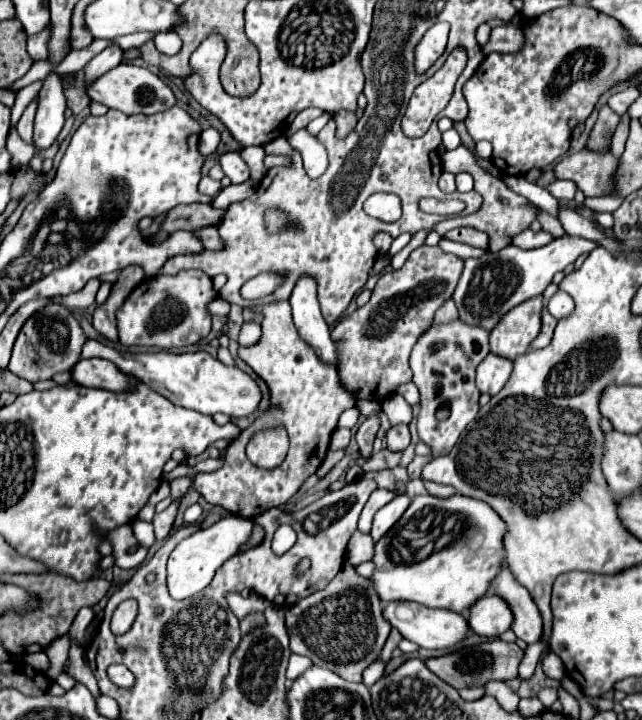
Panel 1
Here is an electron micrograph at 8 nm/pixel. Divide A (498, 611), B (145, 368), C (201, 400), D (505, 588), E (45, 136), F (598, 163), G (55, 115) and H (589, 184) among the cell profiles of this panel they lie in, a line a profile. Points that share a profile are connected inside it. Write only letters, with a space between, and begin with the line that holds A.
A
B C
D
E G
F H

